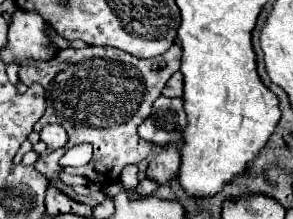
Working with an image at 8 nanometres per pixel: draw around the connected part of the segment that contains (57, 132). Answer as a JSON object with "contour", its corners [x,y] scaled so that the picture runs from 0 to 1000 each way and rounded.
{"contour":[[[157,571],[137,607],[137,635],[164,662],[164,680],[205,680],[225,662],[232,616],[205,571]]]}

